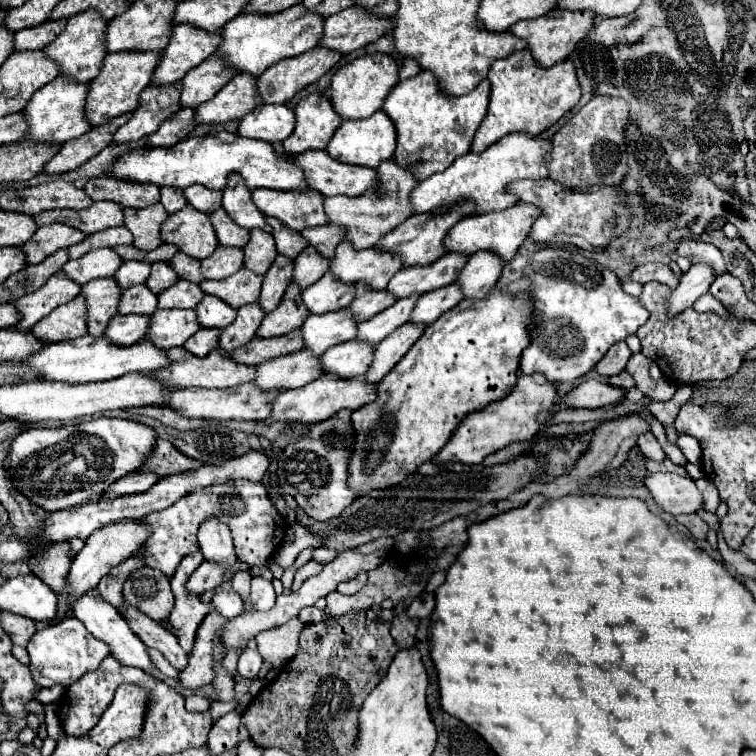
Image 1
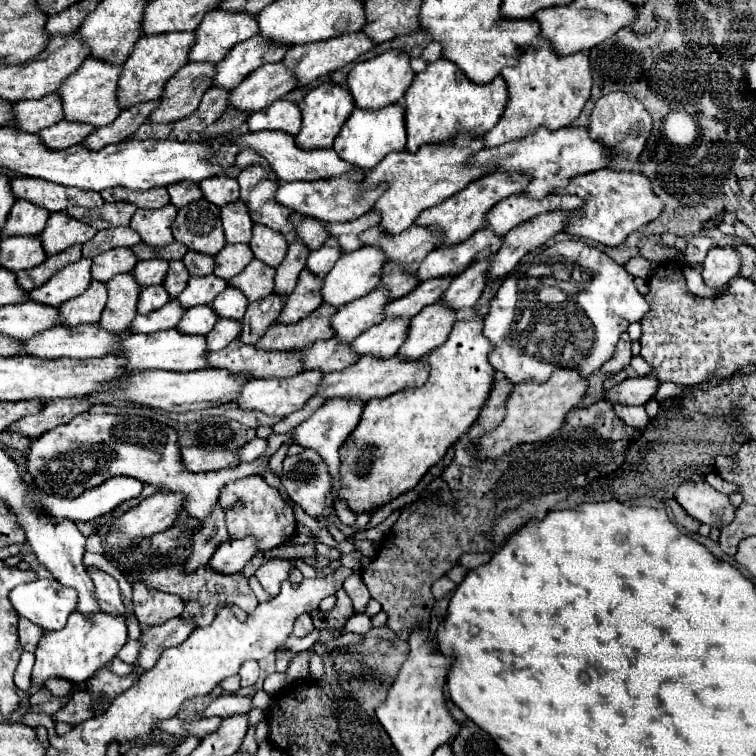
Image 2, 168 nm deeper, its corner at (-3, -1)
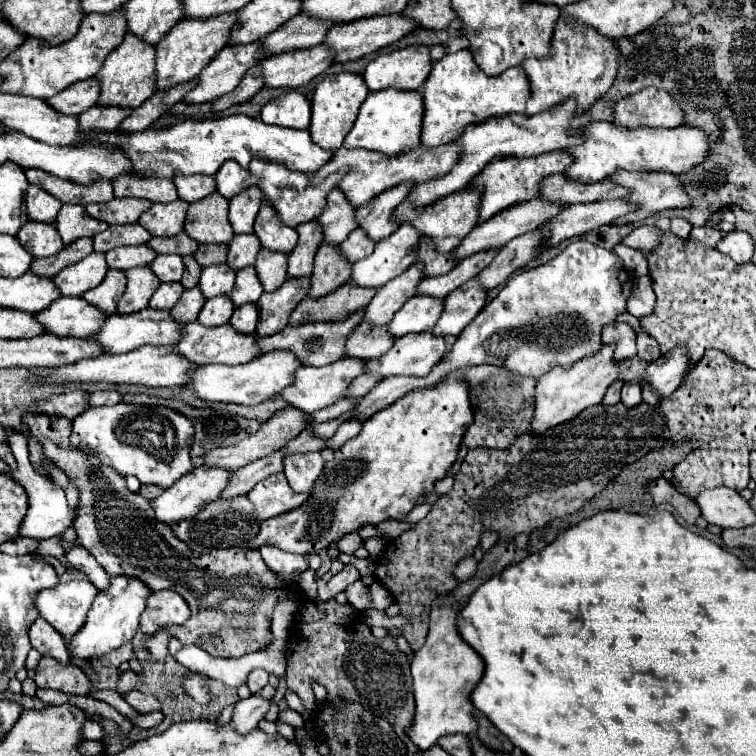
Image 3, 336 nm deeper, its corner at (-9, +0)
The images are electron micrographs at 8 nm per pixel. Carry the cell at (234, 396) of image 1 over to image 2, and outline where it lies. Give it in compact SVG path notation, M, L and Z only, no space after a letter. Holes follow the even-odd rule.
M310 370L290 378L252 378L234 406L240 406L242 410L260 410L270 416L288 416L304 408L304 404L316 394L322 376L320 370Z

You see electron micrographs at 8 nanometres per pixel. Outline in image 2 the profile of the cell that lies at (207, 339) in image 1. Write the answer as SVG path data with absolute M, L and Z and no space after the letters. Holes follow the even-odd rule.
M220 318L214 326L214 330L206 336L208 340L208 348L210 350L220 350L226 348L232 340L236 340L242 332L242 320L226 320Z

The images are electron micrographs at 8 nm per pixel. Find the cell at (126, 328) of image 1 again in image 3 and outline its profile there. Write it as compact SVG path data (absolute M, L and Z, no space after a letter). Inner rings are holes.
M194 287L194 289L184 291L178 301L180 301L180 303L176 303L176 305L172 307L172 311L170 311L170 315L176 319L176 323L178 323L178 325L186 325L186 323L196 321L198 311L202 309L202 303L204 303L204 297L202 297L200 289Z

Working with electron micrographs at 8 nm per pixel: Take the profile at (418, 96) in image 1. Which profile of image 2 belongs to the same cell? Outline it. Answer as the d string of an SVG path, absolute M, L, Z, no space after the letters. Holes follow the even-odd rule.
M446 58L432 62L424 72L416 74L414 82L404 94L406 106L406 130L408 130L408 152L416 152L424 144L436 144L452 140L460 132L474 136L484 134L496 126L504 114L508 92L502 76L496 76L490 84L474 84L466 74Z

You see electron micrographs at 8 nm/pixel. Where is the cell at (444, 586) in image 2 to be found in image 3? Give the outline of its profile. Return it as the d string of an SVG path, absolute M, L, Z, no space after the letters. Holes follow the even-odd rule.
M468 557L468 559L462 559L462 563L454 569L454 577L458 581L466 581L474 575L474 571L476 571L476 561L474 561L474 557Z

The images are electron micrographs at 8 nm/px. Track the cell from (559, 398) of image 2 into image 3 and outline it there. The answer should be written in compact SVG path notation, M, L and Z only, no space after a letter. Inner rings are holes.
M604 345L598 353L594 353L592 357L586 357L582 361L576 361L570 369L554 367L546 375L538 377L536 409L534 409L534 417L530 423L532 433L542 433L550 427L556 427L564 421L574 419L588 407L602 403L602 397L604 397L606 389L610 387L610 383L614 383L618 379L618 367L616 367L612 353L614 353L614 345Z

